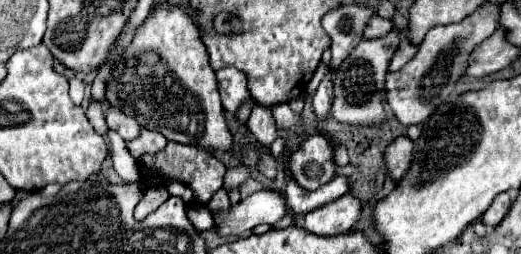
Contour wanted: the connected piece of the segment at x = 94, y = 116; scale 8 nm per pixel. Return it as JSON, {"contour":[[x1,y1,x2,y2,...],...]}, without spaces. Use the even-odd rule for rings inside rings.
{"contour":[[91,102,89,110,87,110,87,118,89,118,91,126,93,126,101,136,107,136,107,132,109,132,109,128,107,128,107,124,105,124,105,118,103,118,105,106,107,106,107,102]]}

